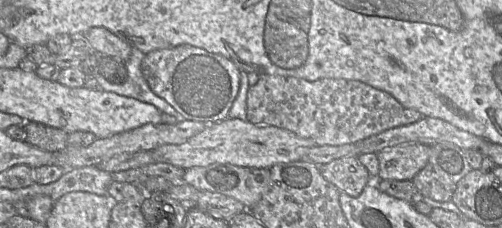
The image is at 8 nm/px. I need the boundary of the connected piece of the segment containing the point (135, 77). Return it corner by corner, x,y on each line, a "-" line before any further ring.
132,46
130,58
124,62
127,69
127,79
125,82
116,84
109,82
100,72
97,72
95,78
100,88
104,91
114,92
118,95
131,97
139,101
149,103
158,108
161,112
167,113
181,121
184,118
164,99
157,96
149,87
142,71
141,63
145,54
135,46

